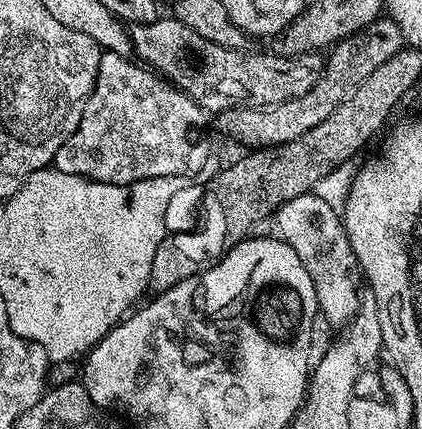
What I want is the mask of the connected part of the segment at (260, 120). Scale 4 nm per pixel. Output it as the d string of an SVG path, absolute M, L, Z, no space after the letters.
M382 16L374 20L367 28L355 32L351 36L341 39L328 51L325 58L325 71L309 92L303 92L303 96L295 96L291 100L283 100L279 104L267 104L266 106L236 106L230 110L222 110L216 115L217 130L221 134L226 134L233 142L238 142L245 148L264 148L267 146L282 146L299 136L303 132L311 132L315 124L323 124L347 96L375 72L375 68L380 68L395 52L399 52L405 46L405 38L401 35L399 24L395 24L393 19Z

